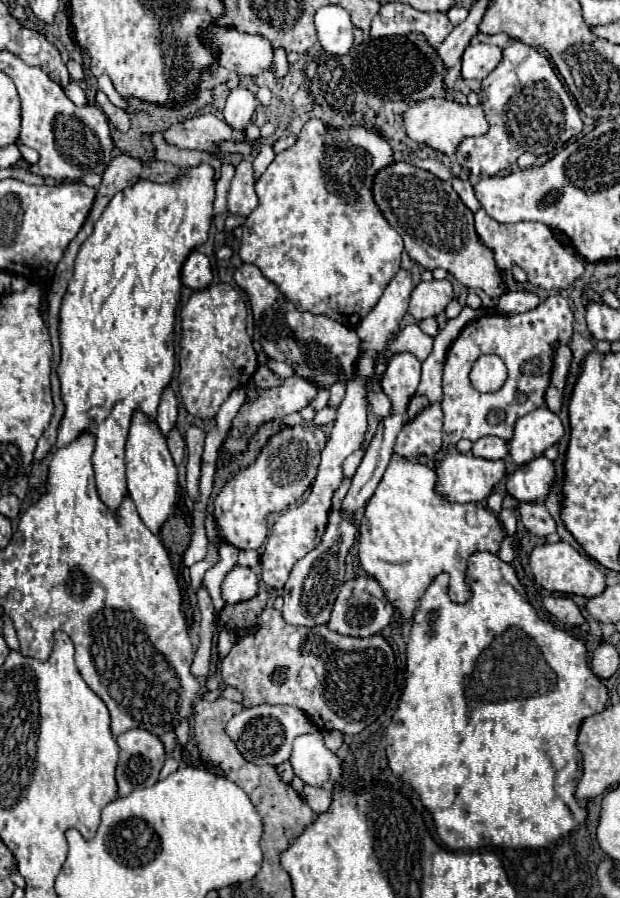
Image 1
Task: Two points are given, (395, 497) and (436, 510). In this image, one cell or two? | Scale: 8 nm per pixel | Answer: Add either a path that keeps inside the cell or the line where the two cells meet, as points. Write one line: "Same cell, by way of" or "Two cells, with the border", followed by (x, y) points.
Same cell, by way of (416, 506)

